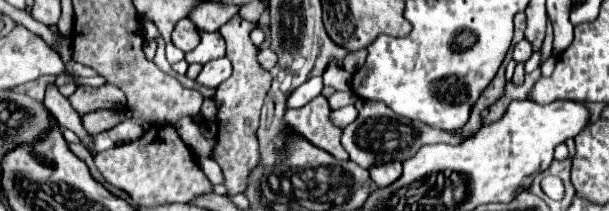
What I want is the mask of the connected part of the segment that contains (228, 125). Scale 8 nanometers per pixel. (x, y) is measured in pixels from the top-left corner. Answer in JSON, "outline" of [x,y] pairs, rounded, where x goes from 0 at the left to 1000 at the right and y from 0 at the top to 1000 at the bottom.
{"outline":[[[384,76],[378,104],[371,104],[361,152],[371,190],[374,246],[371,265],[378,275],[384,341],[374,379],[368,379],[351,445],[351,474],[358,493],[358,578],[361,578],[361,626],[351,701],[351,758],[361,777],[368,815],[368,882],[374,891],[374,919],[397,919],[407,891],[407,825],[424,787],[424,569],[427,569],[427,512],[430,483],[440,445],[447,360],[427,322],[420,265],[424,227],[411,190],[411,142],[417,133],[414,104],[397,95],[394,76]]]}

